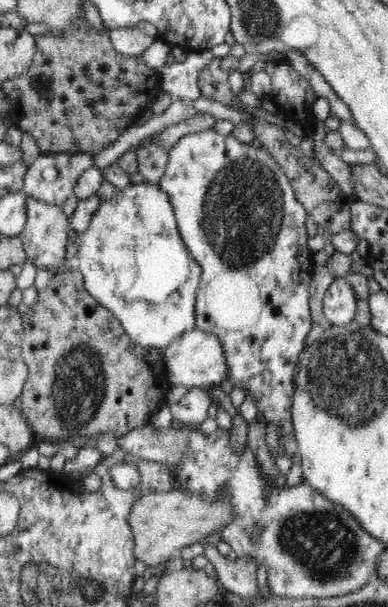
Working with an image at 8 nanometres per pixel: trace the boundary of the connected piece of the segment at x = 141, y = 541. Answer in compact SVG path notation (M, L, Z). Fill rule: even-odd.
M184 489L146 494L132 505L132 511L128 513L134 555L147 566L158 565L162 561L168 563L182 547L218 534L228 521L232 521L232 504L228 504L228 496L220 496L219 500L208 500L206 496L184 492Z

